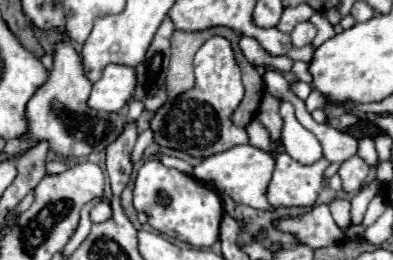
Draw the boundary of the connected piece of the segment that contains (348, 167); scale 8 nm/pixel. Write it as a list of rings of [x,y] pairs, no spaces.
[[[351,156],[349,160],[345,160],[339,168],[339,176],[343,180],[343,190],[357,192],[363,186],[367,172],[369,172],[369,166],[359,156]]]

